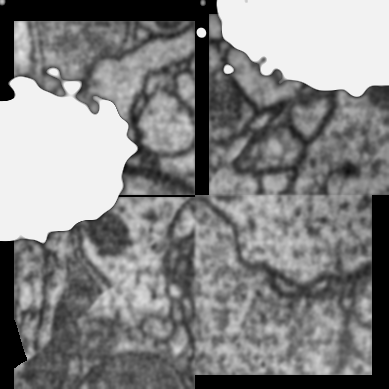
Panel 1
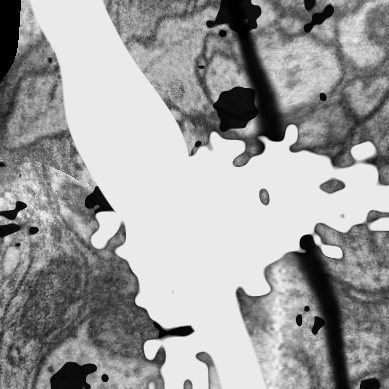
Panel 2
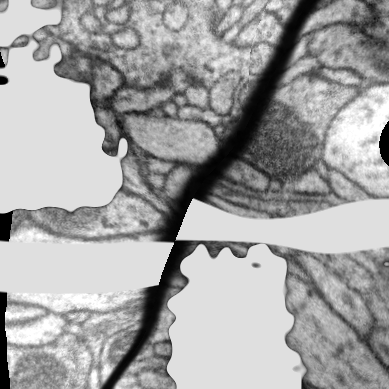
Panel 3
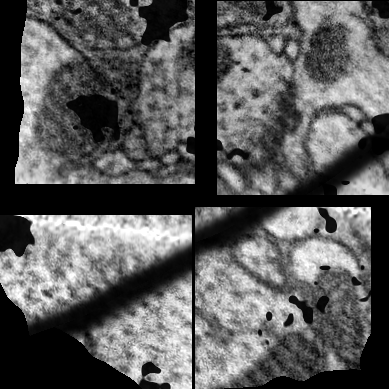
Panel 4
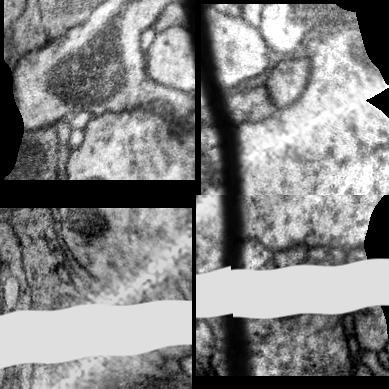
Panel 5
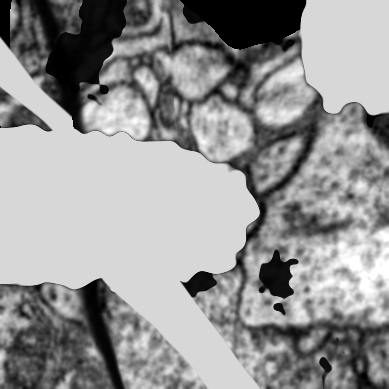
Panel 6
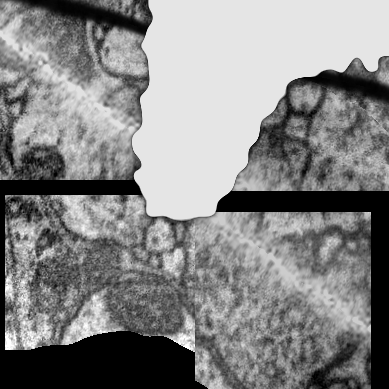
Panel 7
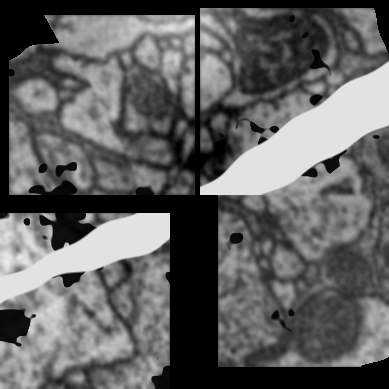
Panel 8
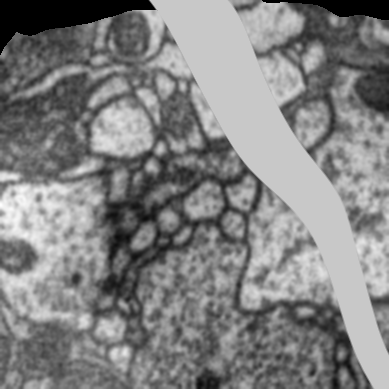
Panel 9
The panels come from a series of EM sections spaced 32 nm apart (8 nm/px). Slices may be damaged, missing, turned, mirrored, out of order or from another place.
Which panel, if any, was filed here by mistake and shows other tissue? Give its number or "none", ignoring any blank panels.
3

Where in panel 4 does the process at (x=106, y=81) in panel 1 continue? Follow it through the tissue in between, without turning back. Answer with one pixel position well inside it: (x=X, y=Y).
(x=337, y=57)

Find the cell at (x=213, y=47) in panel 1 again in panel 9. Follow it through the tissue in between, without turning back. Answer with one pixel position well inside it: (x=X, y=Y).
(x=164, y=85)

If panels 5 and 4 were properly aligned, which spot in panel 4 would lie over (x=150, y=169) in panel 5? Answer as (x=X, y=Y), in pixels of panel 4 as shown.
(x=234, y=116)

